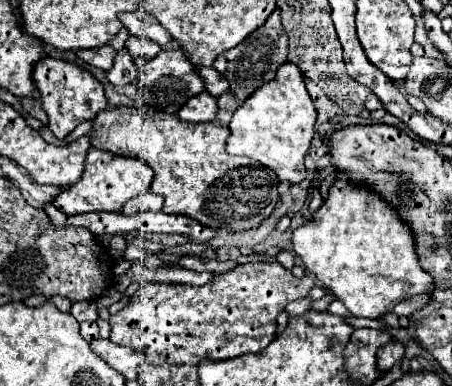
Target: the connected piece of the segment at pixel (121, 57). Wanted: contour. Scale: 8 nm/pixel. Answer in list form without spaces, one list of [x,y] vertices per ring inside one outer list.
[[[120,49],[120,51],[116,53],[114,65],[112,65],[112,69],[106,73],[108,81],[110,81],[114,87],[126,85],[126,83],[136,83],[136,81],[138,81],[138,75],[140,75],[140,71],[138,71],[138,67],[136,67],[132,55],[130,55],[126,49]]]

